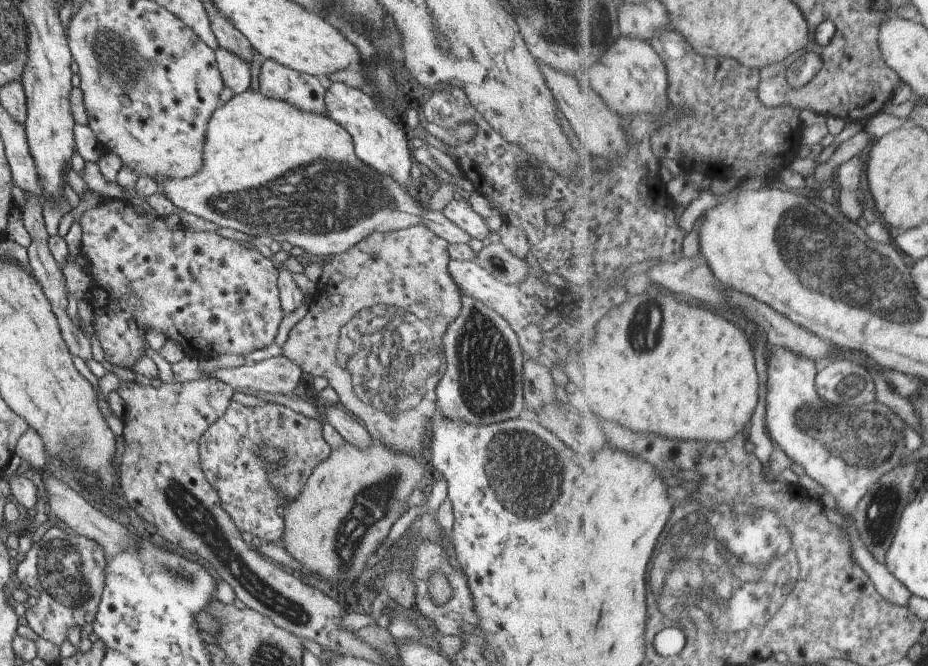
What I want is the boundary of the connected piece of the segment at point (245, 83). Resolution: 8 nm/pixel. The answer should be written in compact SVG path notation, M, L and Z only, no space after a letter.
M219 46L214 50L214 57L225 87L230 88L235 95L248 89L251 72L241 57Z

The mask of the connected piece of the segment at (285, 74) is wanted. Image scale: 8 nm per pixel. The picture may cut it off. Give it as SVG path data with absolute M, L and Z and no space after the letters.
M265 59L261 64L258 74L258 91L267 98L278 98L279 100L292 104L302 111L325 113L324 90L325 83L320 77L284 67L277 61Z

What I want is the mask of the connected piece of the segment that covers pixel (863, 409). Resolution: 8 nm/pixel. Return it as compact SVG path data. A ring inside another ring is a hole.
M783 347L773 348L773 354L767 362L767 394L766 394L766 415L765 424L768 433L771 436L771 442L774 446L779 444L778 447L787 453L787 456L791 457L791 461L799 465L804 474L813 479L815 482L823 486L831 495L836 498L837 510L839 514L846 519L851 518L855 524L855 514L858 502L866 495L866 492L884 475L891 472L893 469L899 466L901 460L909 454L909 448L906 444L906 430L908 426L906 422L895 412L892 408L889 408L881 401L874 400L871 404L856 405L842 405L830 403L829 400L825 400L824 396L821 396L818 392L818 386L816 383L816 376L819 374L820 367L813 362L813 360L797 355L790 349Z

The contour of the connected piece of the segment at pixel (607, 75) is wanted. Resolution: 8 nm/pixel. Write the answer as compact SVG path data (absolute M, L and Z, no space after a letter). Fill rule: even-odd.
M619 35L614 43L592 64L577 69L574 77L583 89L597 91L604 101L619 115L659 114L669 108L670 97L667 88L670 85L668 69L660 53L648 40Z

